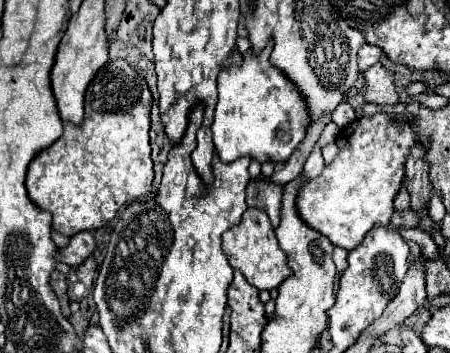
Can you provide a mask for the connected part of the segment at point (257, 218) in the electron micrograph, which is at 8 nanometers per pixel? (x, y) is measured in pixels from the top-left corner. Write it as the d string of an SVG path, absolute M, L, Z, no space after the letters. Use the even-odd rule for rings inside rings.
M248 208L244 212L240 224L236 224L234 228L224 232L222 250L224 250L230 266L240 270L244 274L244 278L258 290L278 288L288 276L292 276L292 268L288 266L288 256L278 246L274 228L272 228L266 212L262 212L258 208Z

